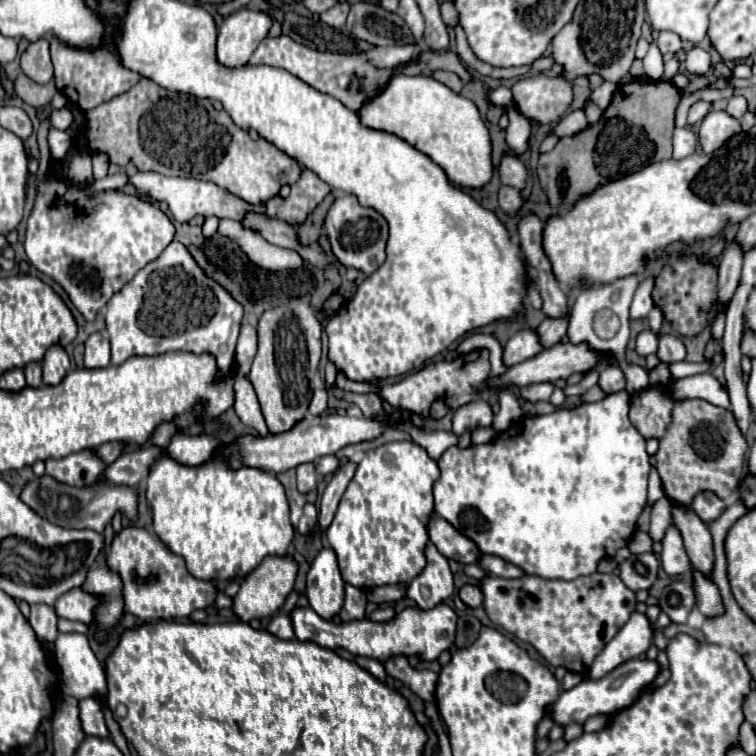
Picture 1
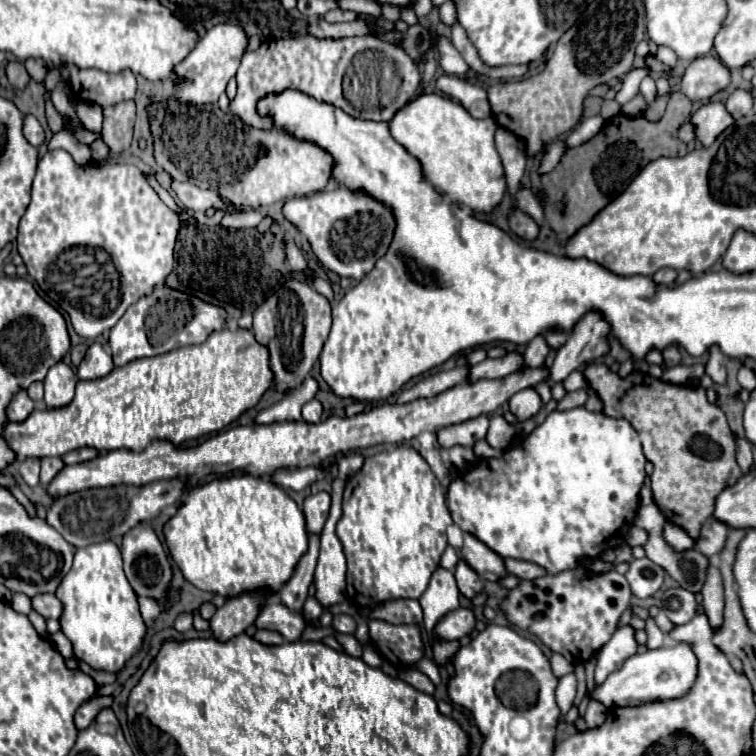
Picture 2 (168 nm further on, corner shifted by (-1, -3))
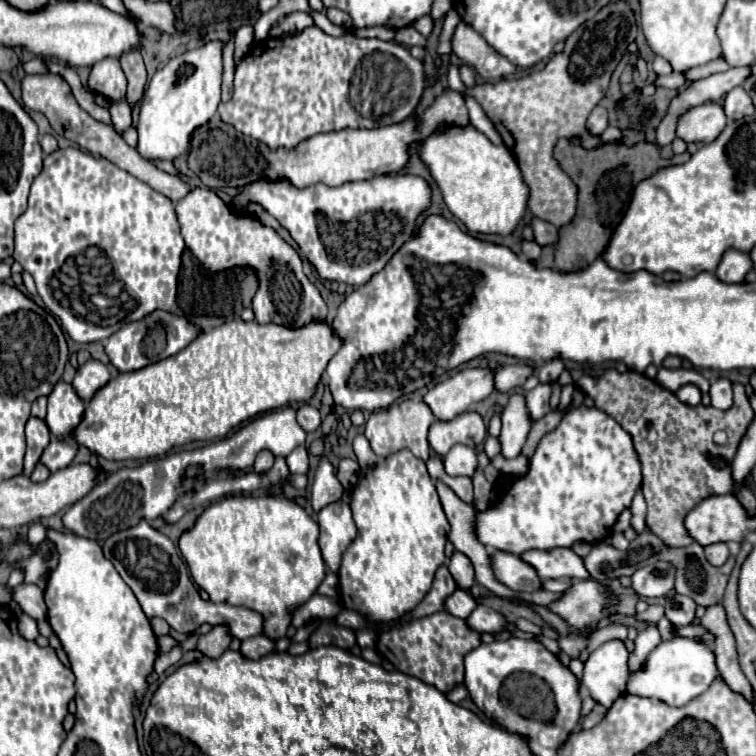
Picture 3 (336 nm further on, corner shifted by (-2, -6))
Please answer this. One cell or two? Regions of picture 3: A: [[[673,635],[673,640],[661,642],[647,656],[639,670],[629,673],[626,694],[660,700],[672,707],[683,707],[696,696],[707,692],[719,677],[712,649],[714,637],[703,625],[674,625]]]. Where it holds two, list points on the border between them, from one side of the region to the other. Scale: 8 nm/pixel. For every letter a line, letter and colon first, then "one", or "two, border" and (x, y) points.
A: two, border (675, 637), (697, 638), (711, 646)

